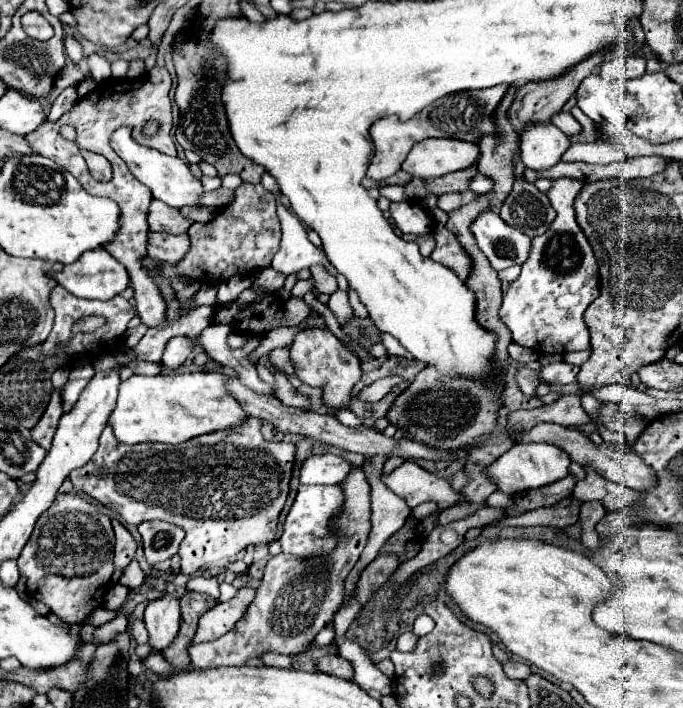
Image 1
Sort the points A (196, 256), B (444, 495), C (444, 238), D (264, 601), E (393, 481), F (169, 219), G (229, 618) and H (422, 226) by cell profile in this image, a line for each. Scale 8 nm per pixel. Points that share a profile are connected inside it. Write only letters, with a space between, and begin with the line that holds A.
A
B E
C
D
F
G
H

